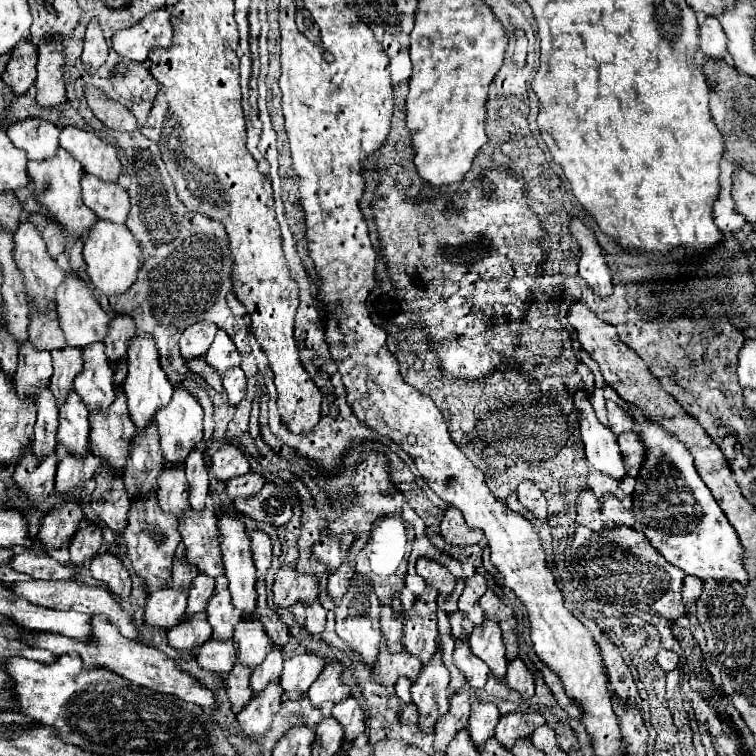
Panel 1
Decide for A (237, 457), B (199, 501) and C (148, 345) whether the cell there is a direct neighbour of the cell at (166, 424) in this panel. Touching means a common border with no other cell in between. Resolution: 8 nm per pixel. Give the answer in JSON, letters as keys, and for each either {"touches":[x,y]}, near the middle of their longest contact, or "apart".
{"A":"apart","B":{"touches":[189,452]},"C":{"touches":[163,405]}}

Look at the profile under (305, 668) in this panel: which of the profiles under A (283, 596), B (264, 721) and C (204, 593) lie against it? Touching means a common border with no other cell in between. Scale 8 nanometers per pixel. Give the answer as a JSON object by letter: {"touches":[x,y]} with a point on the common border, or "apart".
{"A":"apart","B":{"touches":[281,687]},"C":"apart"}

